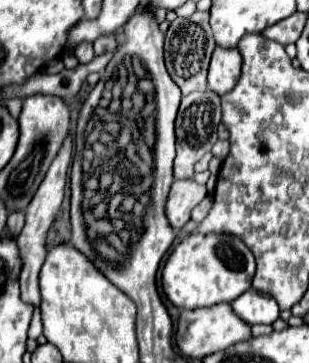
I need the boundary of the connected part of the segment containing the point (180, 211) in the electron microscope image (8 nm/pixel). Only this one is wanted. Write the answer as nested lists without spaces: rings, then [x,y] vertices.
[[[195,179],[173,181],[171,191],[169,191],[169,199],[165,205],[165,213],[167,213],[171,227],[181,229],[189,221],[191,209],[195,205],[199,205],[205,197],[207,197],[205,185],[195,183]]]

